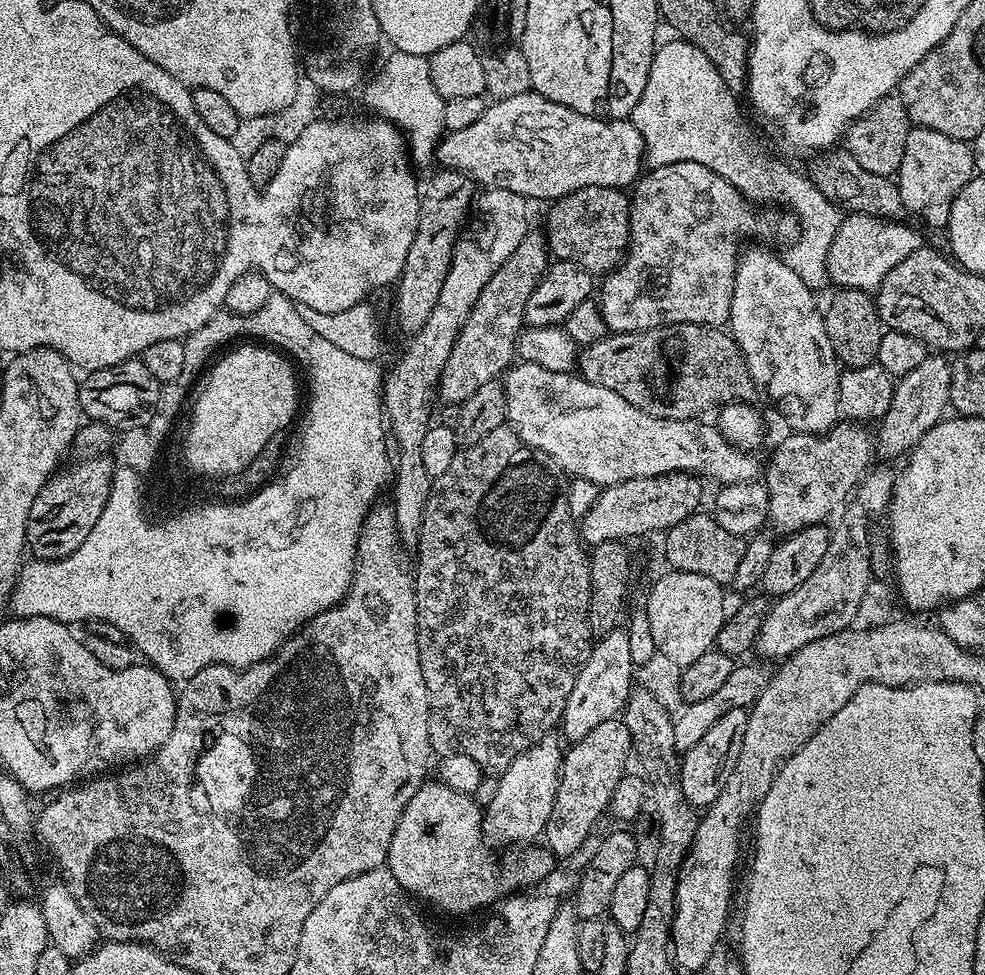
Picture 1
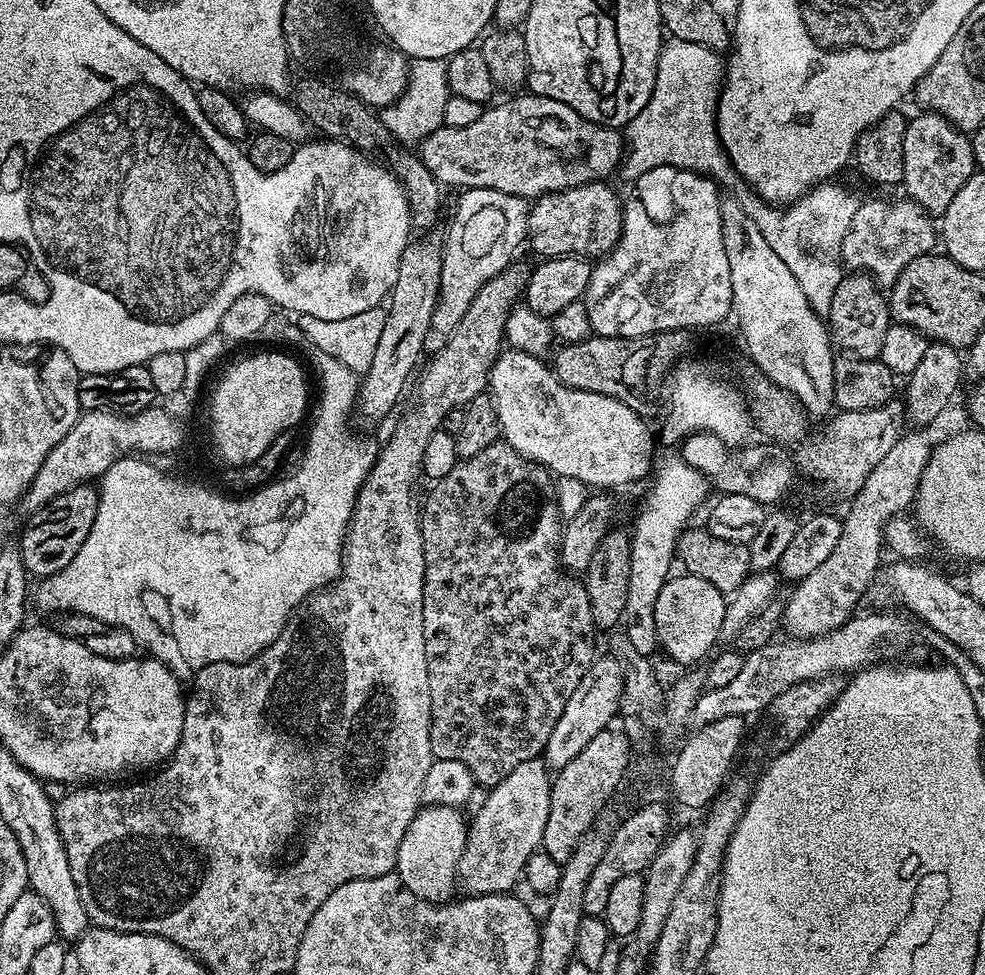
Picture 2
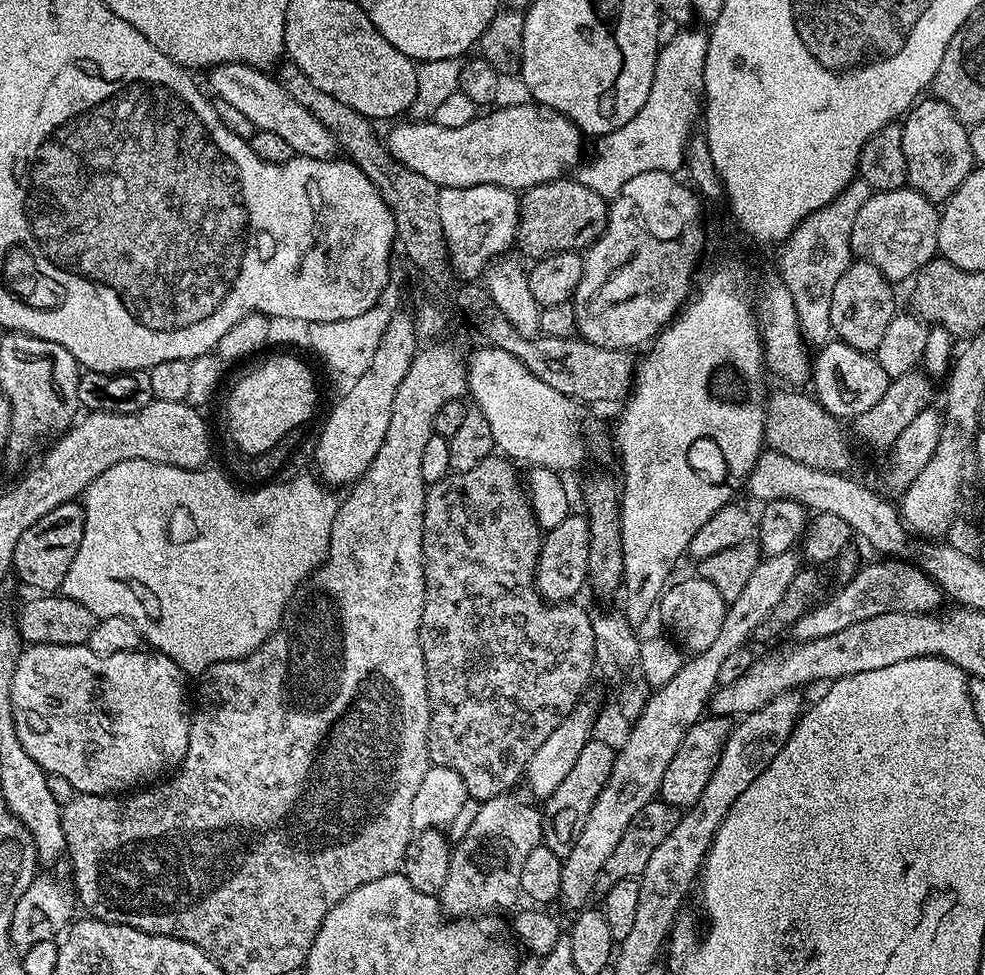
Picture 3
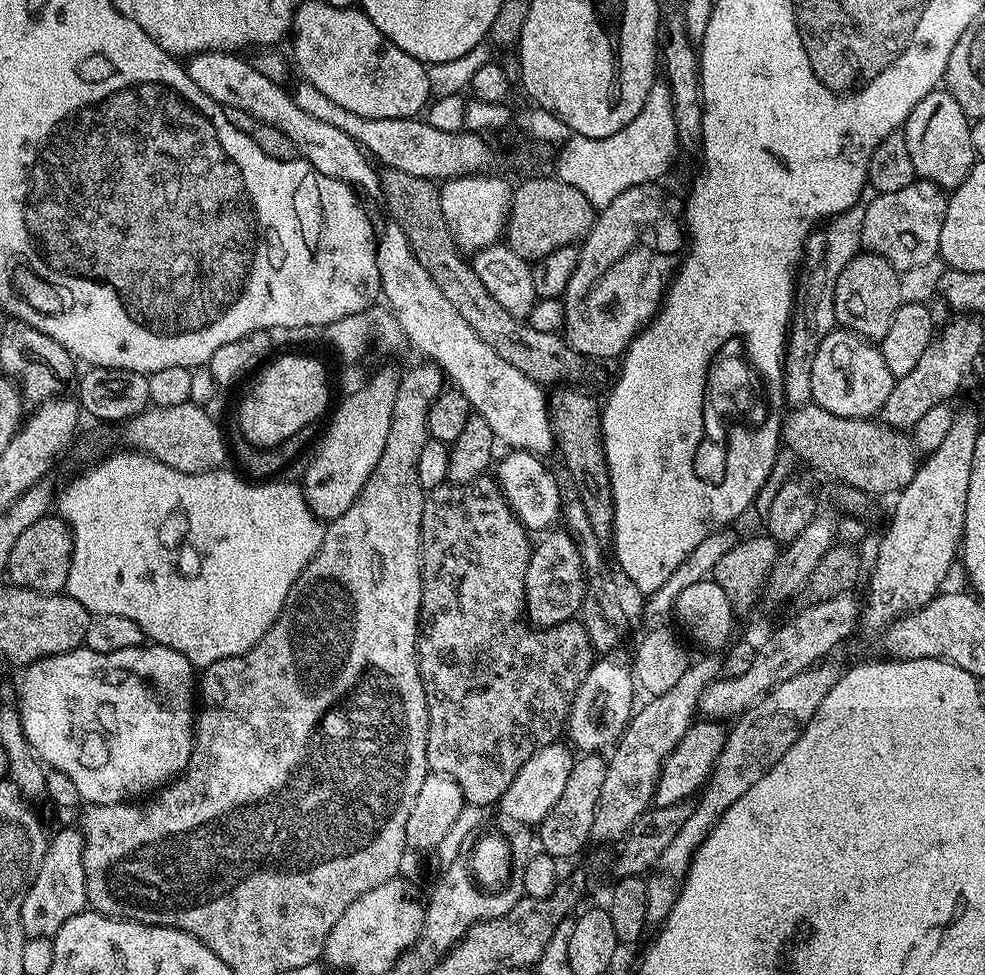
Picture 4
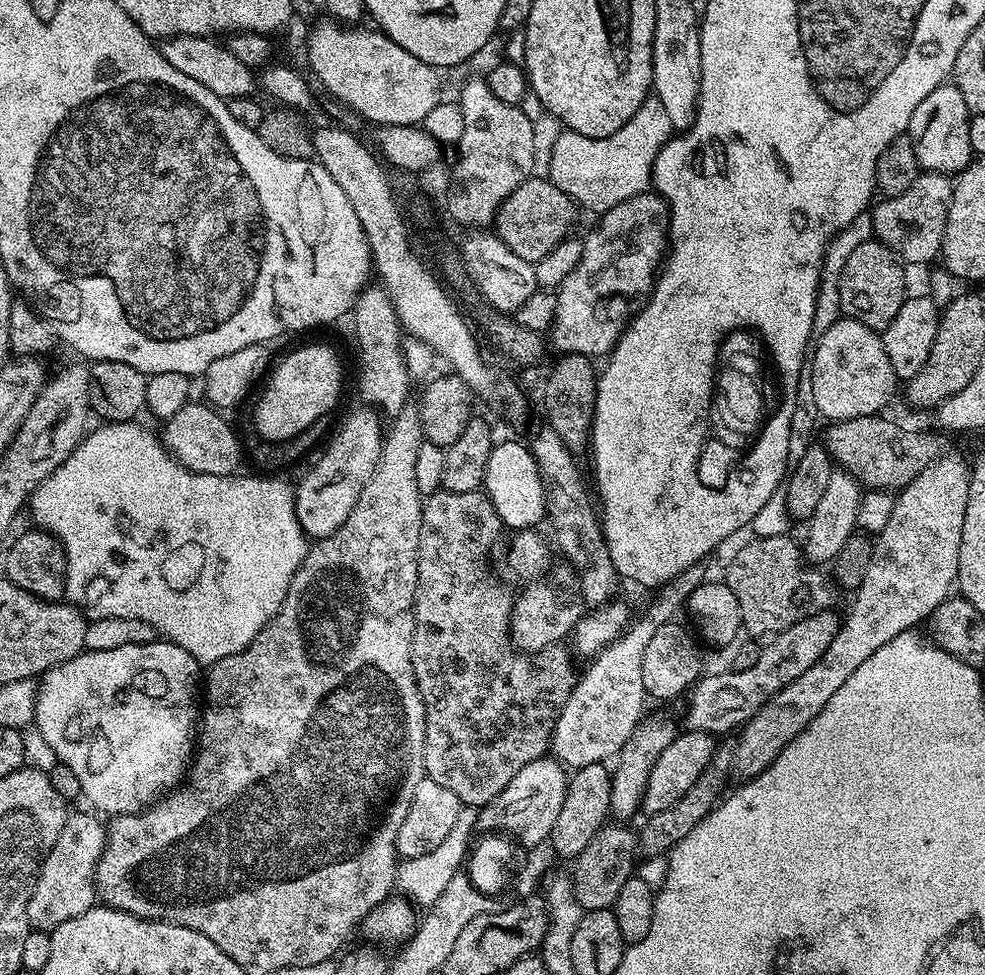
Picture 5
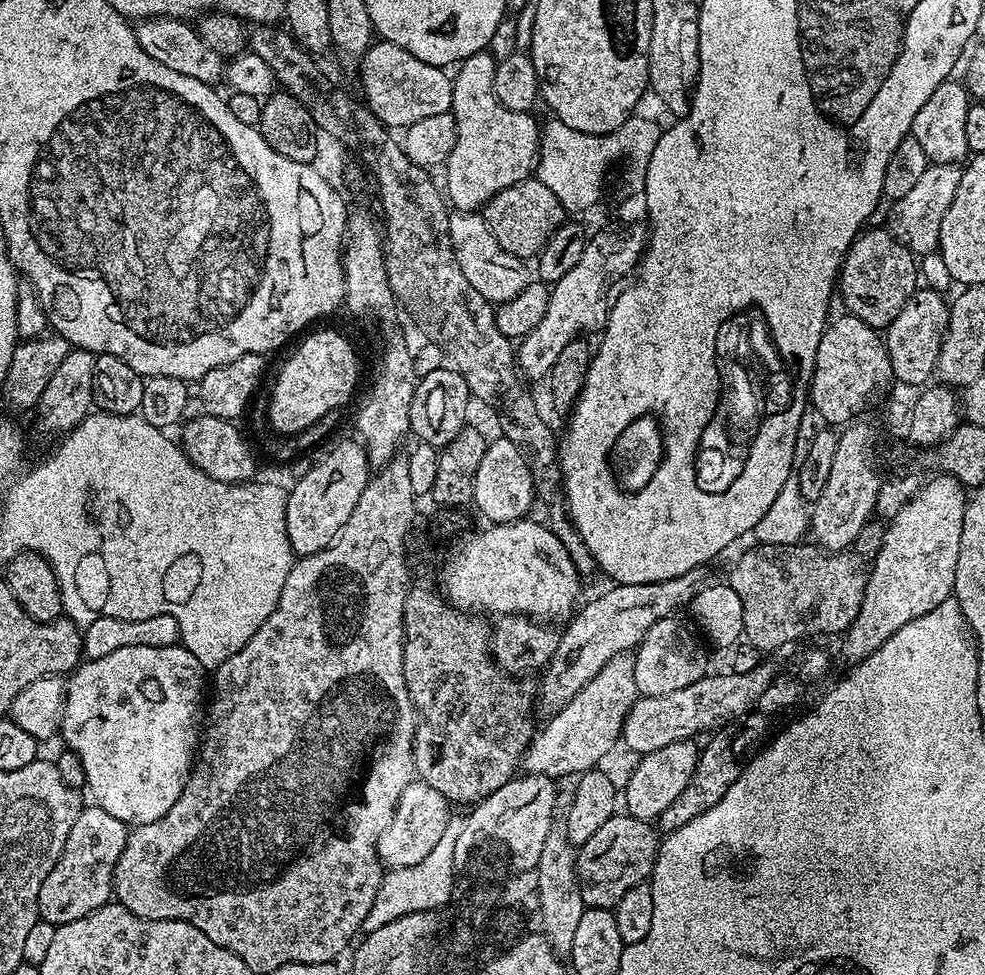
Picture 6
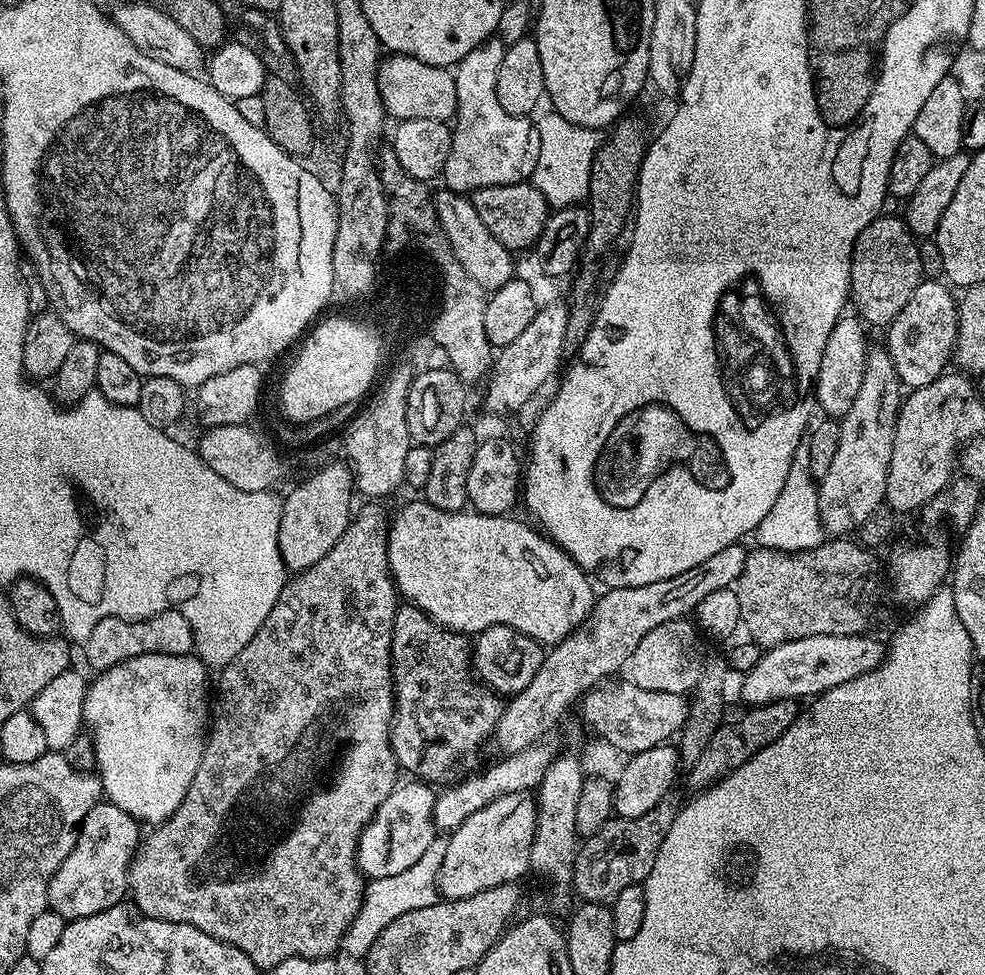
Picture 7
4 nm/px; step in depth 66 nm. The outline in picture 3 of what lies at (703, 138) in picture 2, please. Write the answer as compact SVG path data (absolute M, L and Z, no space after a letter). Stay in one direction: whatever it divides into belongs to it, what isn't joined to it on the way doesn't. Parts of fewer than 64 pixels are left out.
M696 26L677 32L680 33L670 37L668 45L665 48L663 45L656 53L654 82L650 94L646 94L646 102L640 104L638 114L634 114L626 126L599 137L595 141L596 153L575 169L574 179L582 182L582 186L590 186L599 196L617 196L622 186L638 174L650 170L676 174L685 167L687 142L702 112L708 32L699 32Z

